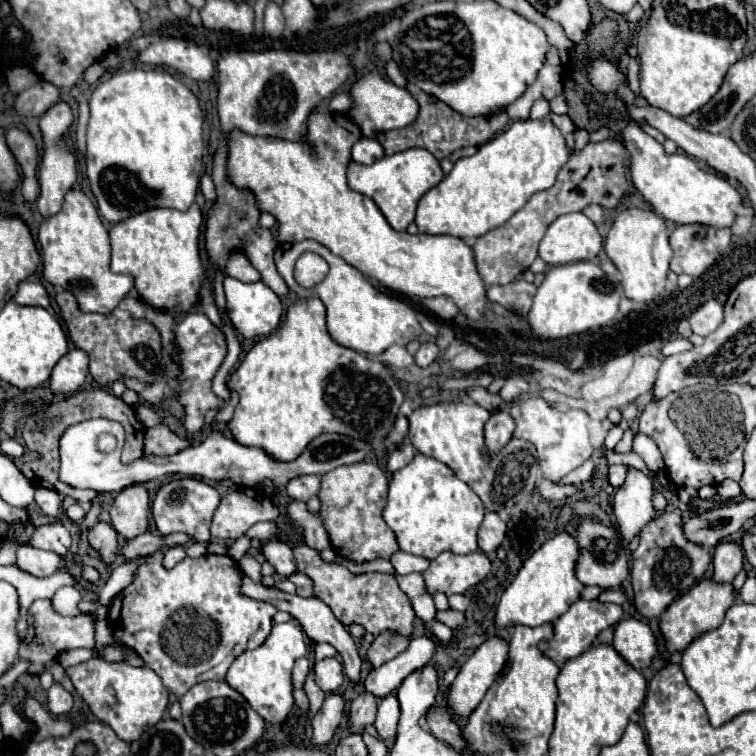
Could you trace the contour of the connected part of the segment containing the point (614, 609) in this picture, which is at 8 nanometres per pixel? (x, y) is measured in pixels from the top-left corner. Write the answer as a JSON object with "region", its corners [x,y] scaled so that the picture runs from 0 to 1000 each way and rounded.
{"region":[[[763,794],[755,804],[737,817],[734,823],[734,841],[726,849],[718,849],[716,857],[724,868],[729,868],[737,878],[747,878],[755,870],[763,870],[774,860],[782,857],[787,841],[808,828],[813,828],[824,817],[824,804],[819,799],[798,799],[792,794]]]}

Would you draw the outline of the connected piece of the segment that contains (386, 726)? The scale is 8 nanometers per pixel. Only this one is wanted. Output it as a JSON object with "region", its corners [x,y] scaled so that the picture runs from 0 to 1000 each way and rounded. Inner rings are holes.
{"region":[[[515,918],[515,921],[501,926],[499,950],[493,955],[493,960],[499,966],[499,976],[501,979],[522,976],[522,971],[525,971],[525,952],[528,952],[528,929],[525,929],[522,918]]]}

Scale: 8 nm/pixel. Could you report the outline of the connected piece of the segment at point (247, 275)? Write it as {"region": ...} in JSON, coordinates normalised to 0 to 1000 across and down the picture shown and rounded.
{"region":[[[308,332],[303,336],[300,349],[298,349],[298,362],[306,365],[306,368],[313,368],[319,373],[340,373],[343,370],[343,360],[332,352],[332,347],[316,332]]]}

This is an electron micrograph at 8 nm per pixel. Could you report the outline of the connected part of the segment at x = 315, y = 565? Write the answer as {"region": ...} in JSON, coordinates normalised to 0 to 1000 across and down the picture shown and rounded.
{"region":[[[390,725],[388,733],[393,741],[393,757],[406,759],[417,772],[414,788],[427,794],[454,828],[462,831],[464,825],[478,825],[493,841],[501,841],[512,833],[530,836],[533,841],[546,839],[549,810],[544,804],[538,786],[528,778],[520,759],[504,759],[504,757],[464,759],[451,746],[430,743],[422,728],[414,728],[414,725]]]}

